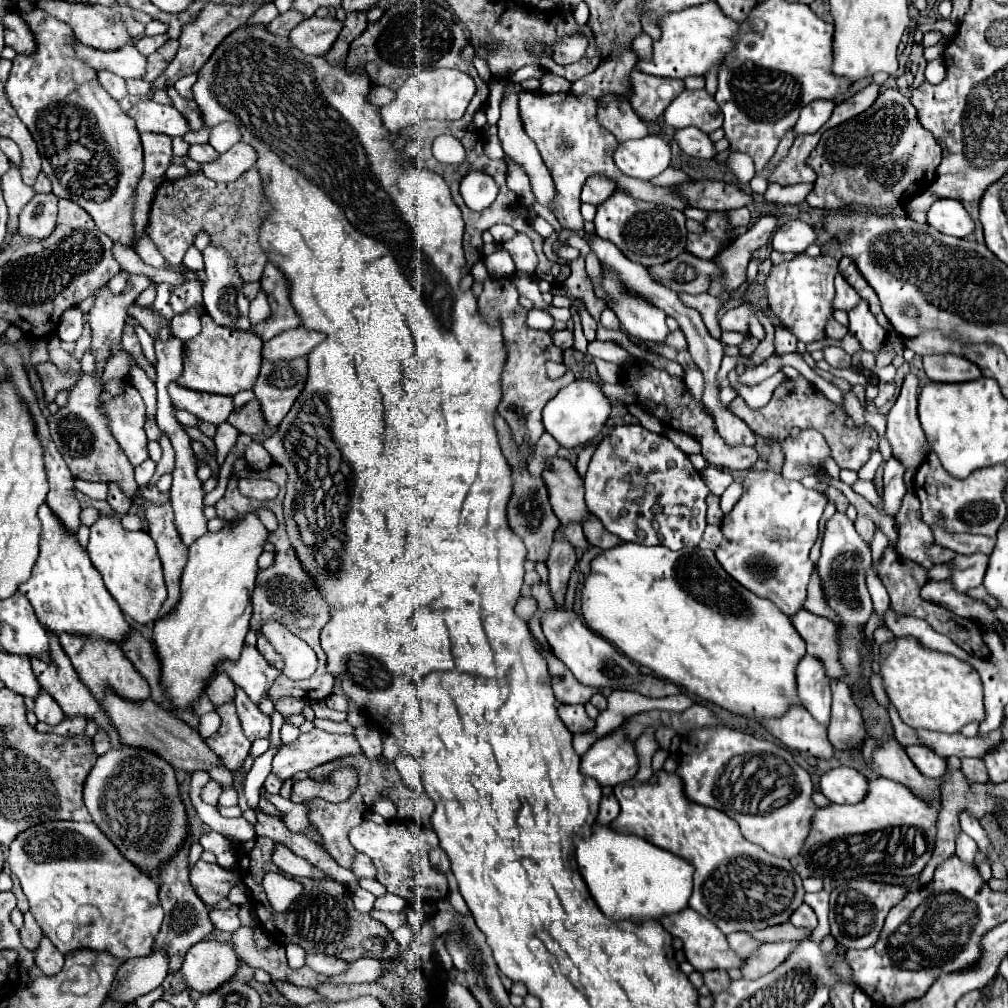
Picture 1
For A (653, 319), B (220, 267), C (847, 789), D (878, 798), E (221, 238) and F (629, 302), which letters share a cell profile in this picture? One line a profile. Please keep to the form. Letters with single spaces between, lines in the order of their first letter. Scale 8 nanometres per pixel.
A F
B
C
D
E

